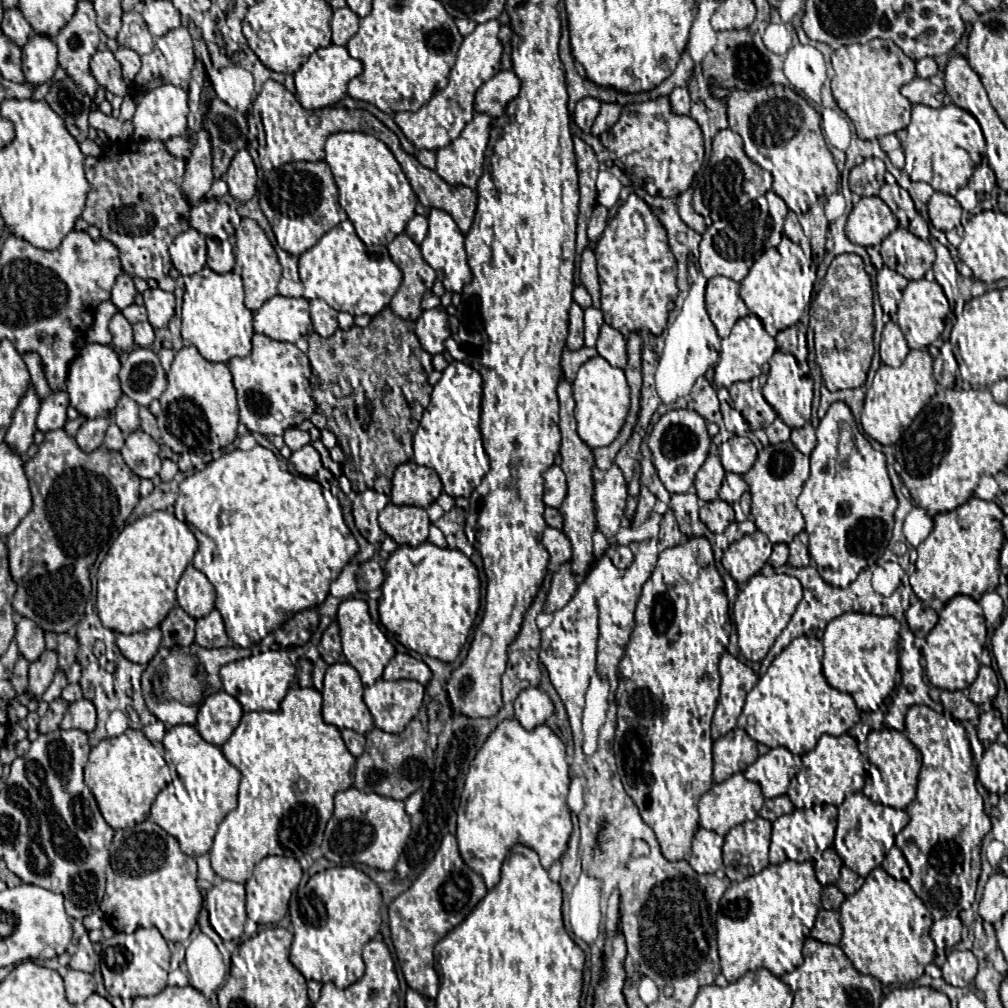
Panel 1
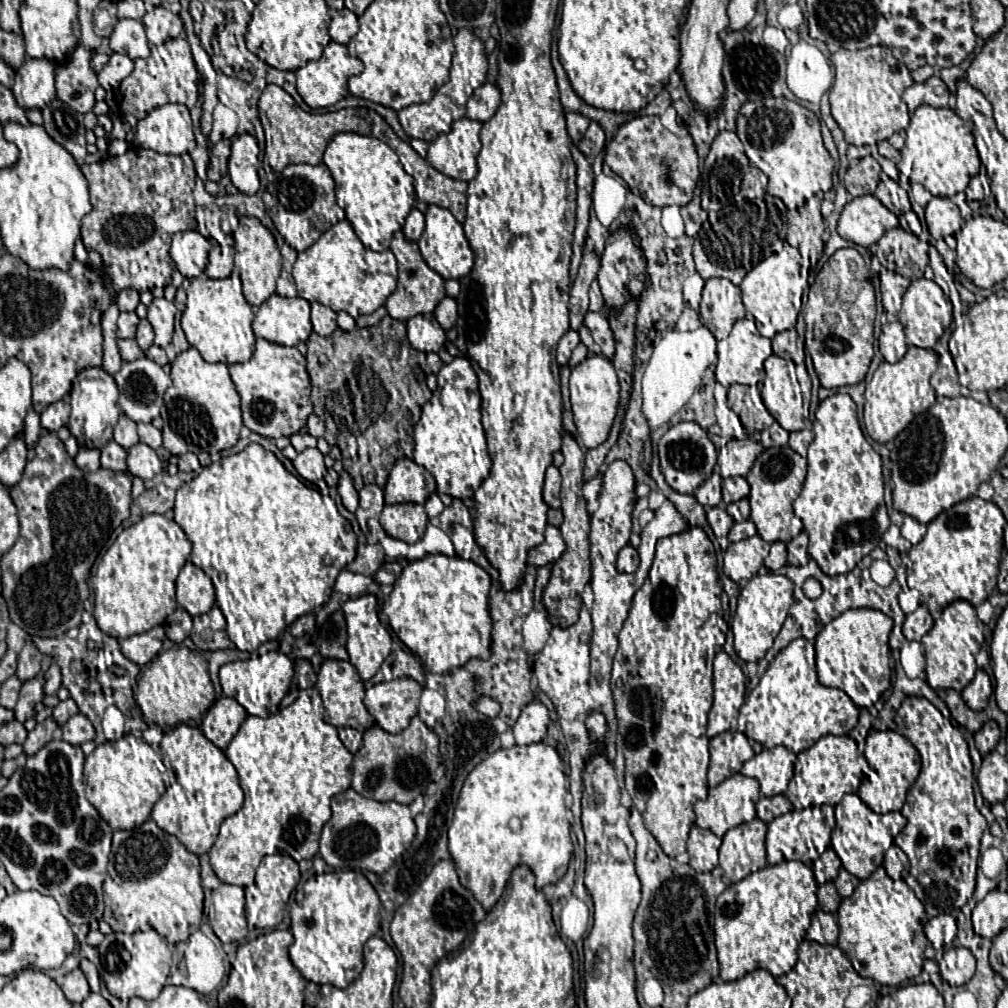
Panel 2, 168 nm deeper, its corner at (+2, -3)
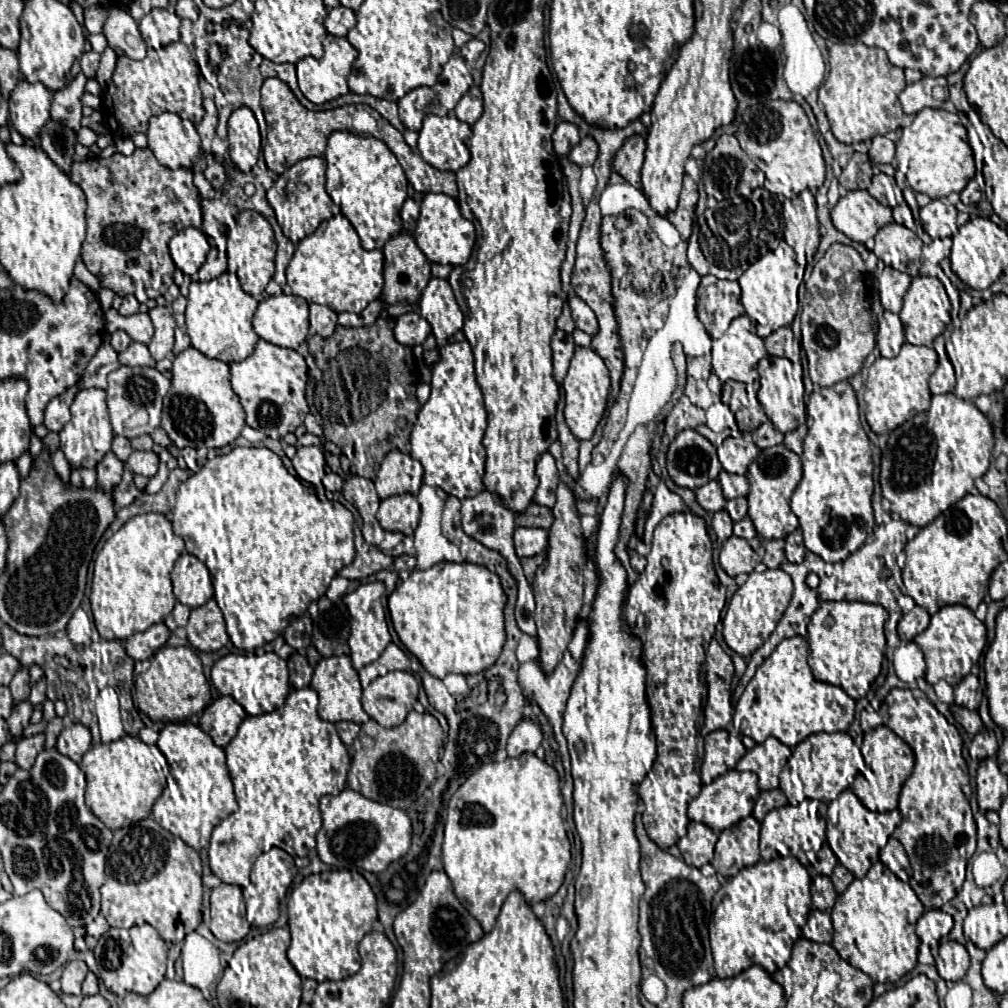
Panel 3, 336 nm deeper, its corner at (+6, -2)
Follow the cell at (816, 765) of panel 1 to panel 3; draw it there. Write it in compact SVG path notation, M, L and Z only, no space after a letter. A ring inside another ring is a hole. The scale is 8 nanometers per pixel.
M818 732L800 742L779 776L779 788L784 792L788 803L797 805L806 799L832 802L834 798L838 798L838 794L846 790L858 774L852 762L852 746L854 742L846 732Z

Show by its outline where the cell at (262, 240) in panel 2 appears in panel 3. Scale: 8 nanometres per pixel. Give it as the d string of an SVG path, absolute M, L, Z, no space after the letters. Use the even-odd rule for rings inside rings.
M244 210L236 216L236 230L227 232L227 260L228 269L236 270L240 286L246 294L260 298L266 290L268 282L274 276L274 256L276 256L276 242L274 232L266 218L254 210Z

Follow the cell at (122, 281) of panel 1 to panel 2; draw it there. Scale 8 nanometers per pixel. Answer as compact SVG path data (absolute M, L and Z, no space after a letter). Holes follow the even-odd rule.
M126 289L116 295L116 303L118 303L120 311L136 311L136 307L140 303L140 295L134 289Z

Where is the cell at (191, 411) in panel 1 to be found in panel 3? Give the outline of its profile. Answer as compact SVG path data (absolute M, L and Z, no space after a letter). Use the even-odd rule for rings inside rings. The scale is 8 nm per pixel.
M186 348L180 352L172 362L172 386L164 398L164 410L162 410L162 428L166 430L168 438L172 440L172 446L176 448L198 448L200 444L206 448L222 448L226 444L232 444L242 428L244 428L244 410L240 406L238 396L234 394L230 386L230 368L222 360L206 358L196 348Z

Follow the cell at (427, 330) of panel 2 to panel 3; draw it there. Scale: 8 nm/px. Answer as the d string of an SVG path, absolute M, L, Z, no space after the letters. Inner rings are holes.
M406 312L396 318L394 336L404 346L416 346L424 344L424 340L430 336L430 324L418 314L418 312Z

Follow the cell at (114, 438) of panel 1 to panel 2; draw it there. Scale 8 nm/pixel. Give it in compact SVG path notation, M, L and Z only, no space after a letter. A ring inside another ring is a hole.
M110 441L102 449L102 467L110 469L110 471L118 471L118 473L128 471L128 467L126 467L126 449L122 449L116 441Z

